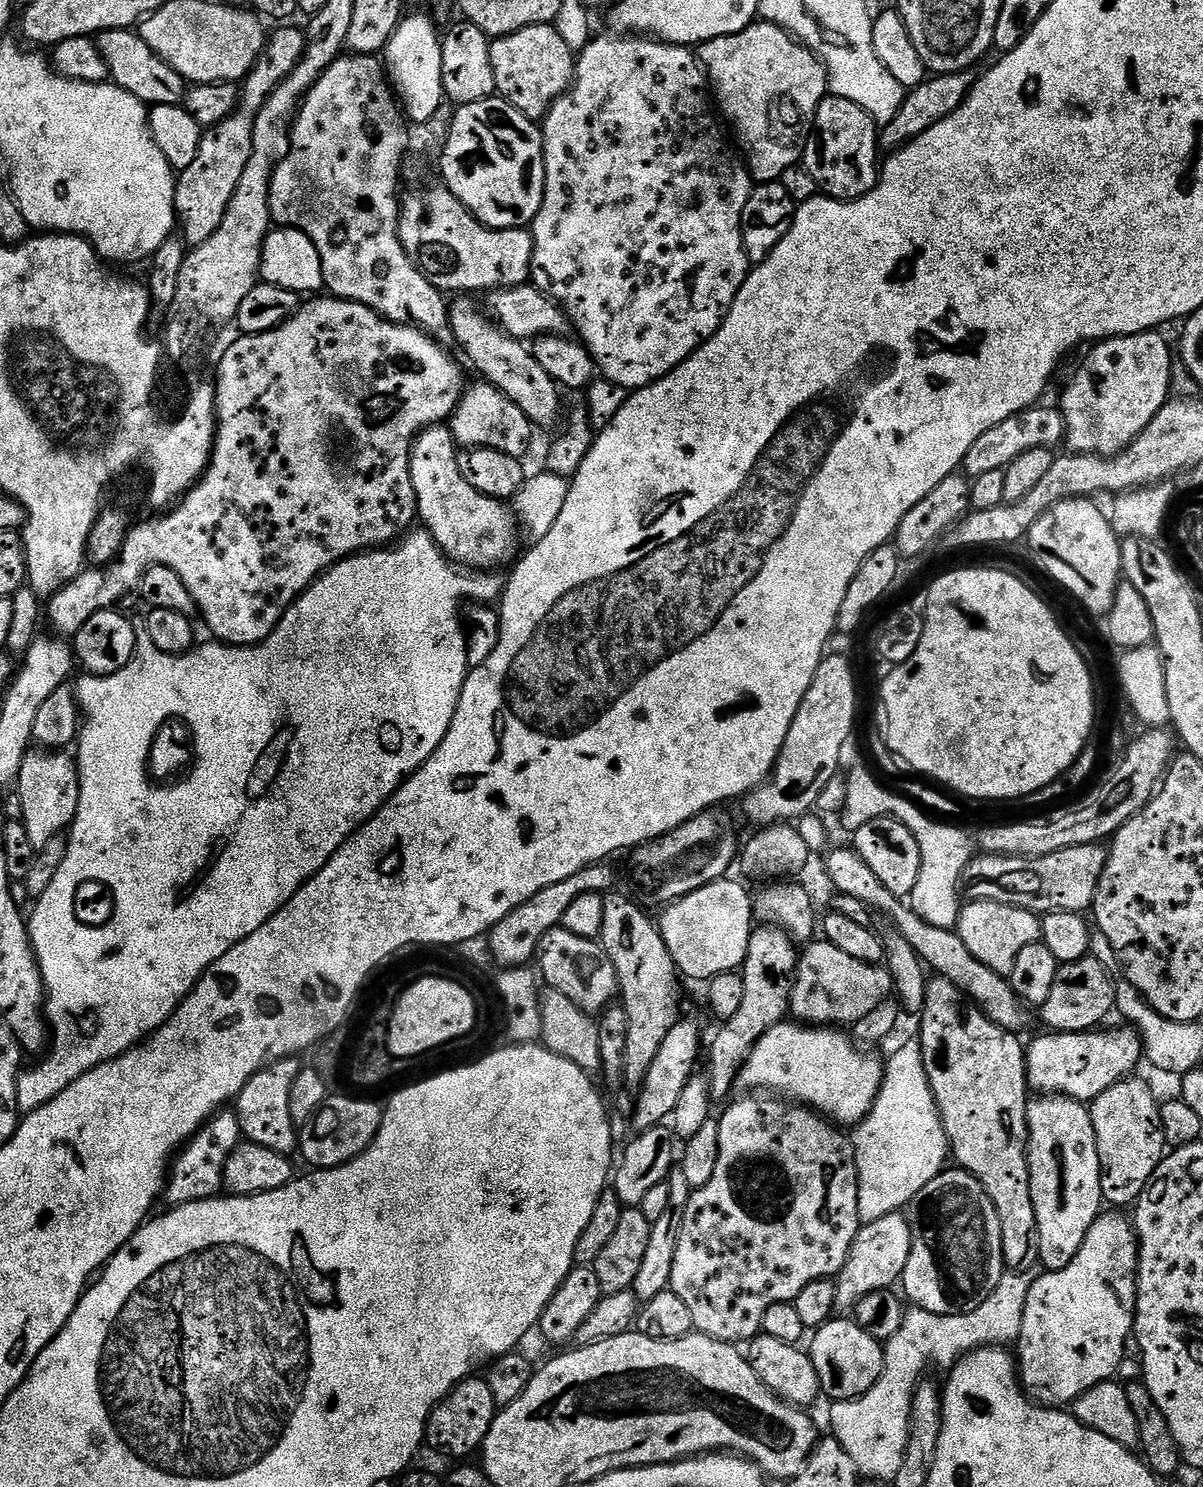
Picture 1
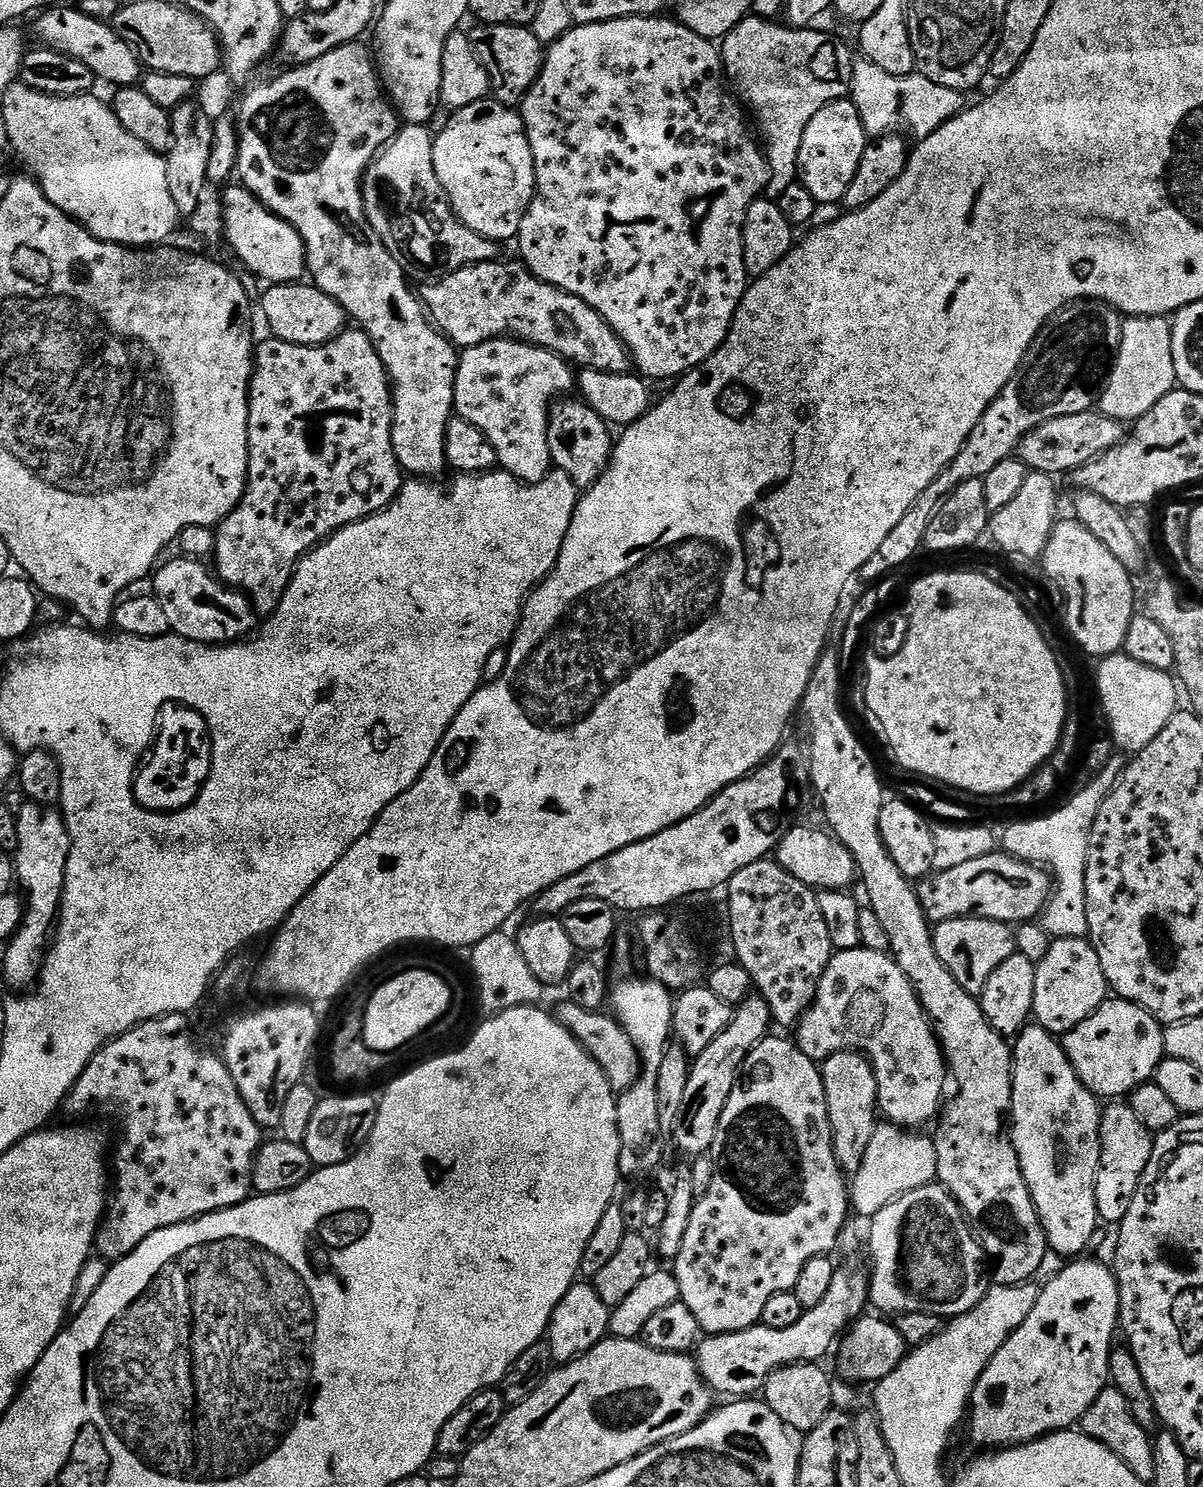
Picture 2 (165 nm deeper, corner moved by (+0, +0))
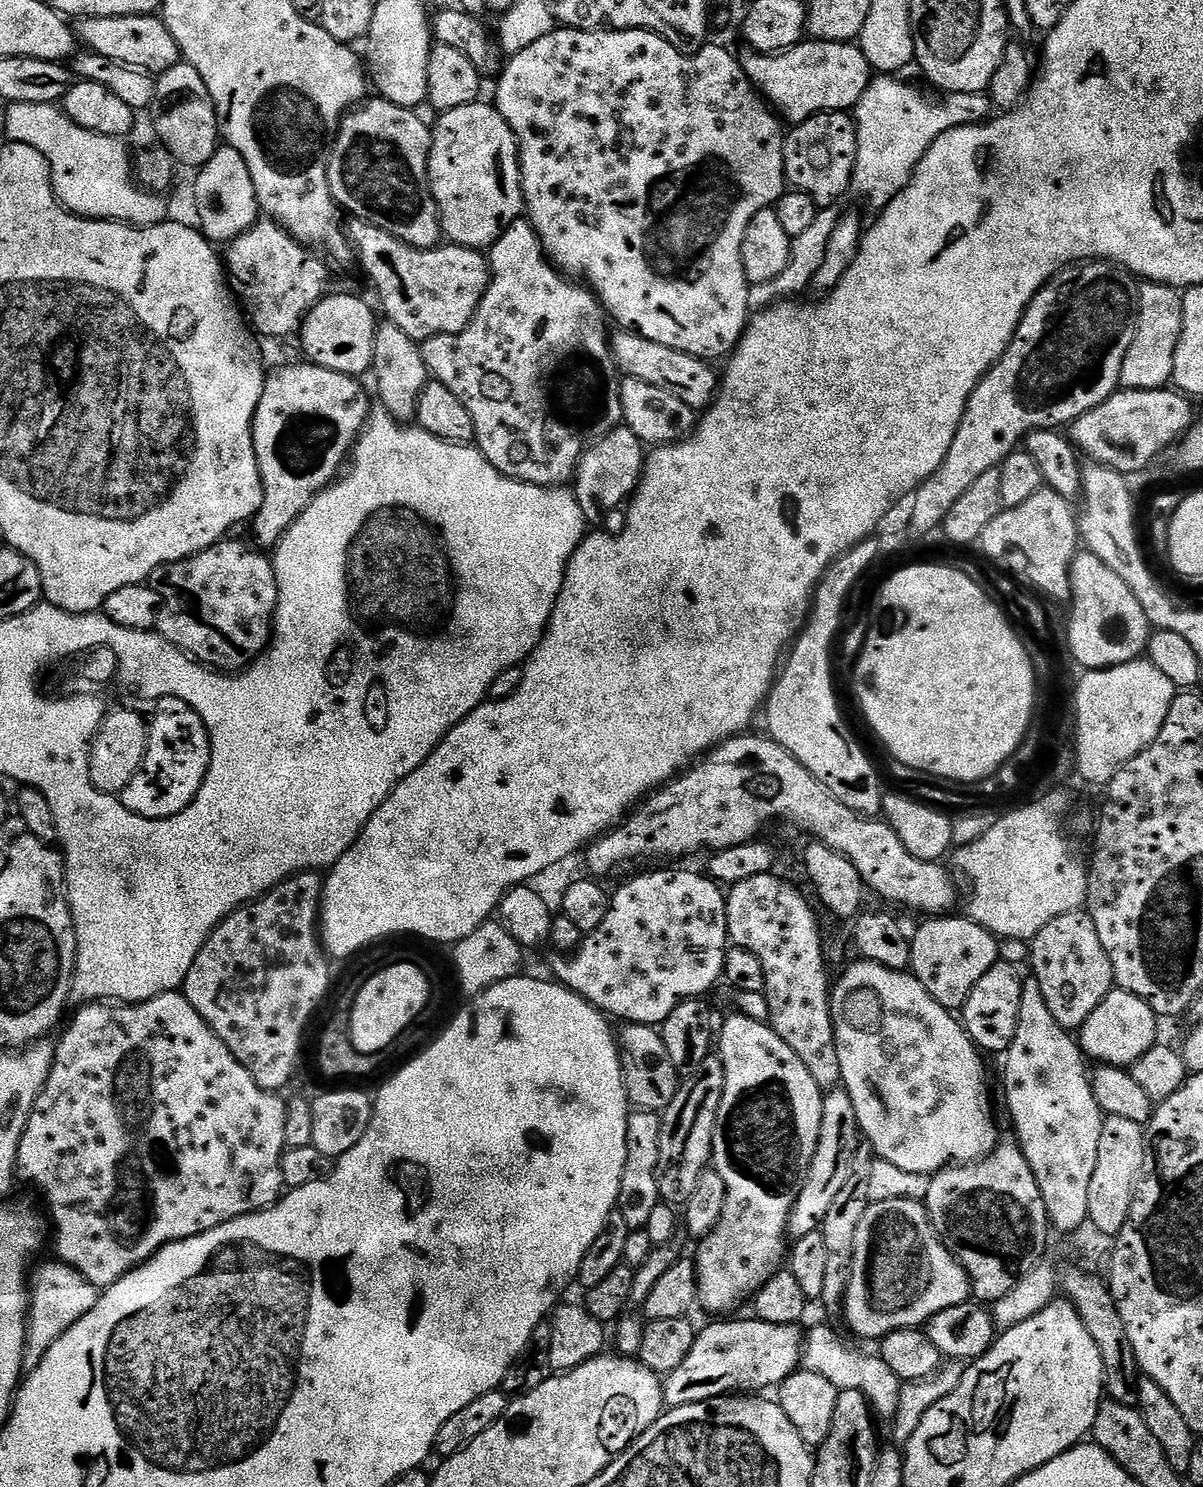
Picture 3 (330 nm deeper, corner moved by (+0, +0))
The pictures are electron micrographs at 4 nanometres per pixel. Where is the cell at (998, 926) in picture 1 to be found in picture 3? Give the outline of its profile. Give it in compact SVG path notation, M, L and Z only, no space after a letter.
M945 914L939 918L928 918L915 933L911 933L913 976L926 986L926 990L943 1008L949 1010L963 1009L966 998L970 998L970 990L978 986L982 974L990 970L998 962L996 956L997 937L978 926L973 920L963 915Z

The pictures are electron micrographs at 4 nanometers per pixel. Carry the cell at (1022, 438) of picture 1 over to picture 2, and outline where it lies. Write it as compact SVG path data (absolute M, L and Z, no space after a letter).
M1099 410L1083 412L1082 414L1066 414L1058 418L1050 418L1042 422L1030 434L1020 439L1018 459L1033 472L1045 472L1054 477L1059 477L1060 472L1071 474L1075 468L1086 466L1094 458L1098 458L1106 450L1119 444L1126 435L1123 423Z

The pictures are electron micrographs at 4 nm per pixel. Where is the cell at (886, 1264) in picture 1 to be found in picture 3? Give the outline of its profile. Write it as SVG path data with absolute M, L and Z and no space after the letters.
M728 1318L725 1324L708 1324L705 1328L701 1327L696 1334L696 1341L694 1342L694 1350L690 1350L690 1354L686 1354L682 1366L678 1366L678 1370L674 1370L668 1376L663 1377L662 1383L664 1385L664 1402L668 1408L677 1408L678 1406L690 1406L698 1402L706 1402L715 1396L727 1396L729 1394L760 1394L763 1393L763 1388L775 1389L791 1372L797 1371L801 1367L802 1357L804 1354L804 1337L803 1331L794 1324L787 1324L786 1326L774 1326L770 1322L762 1322L755 1318L749 1320L732 1320L736 1318Z

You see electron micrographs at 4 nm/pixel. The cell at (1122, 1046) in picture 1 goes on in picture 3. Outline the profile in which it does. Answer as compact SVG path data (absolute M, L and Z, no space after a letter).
M1113 990L1078 1030L1078 1043L1089 1061L1097 1060L1095 1063L1100 1066L1128 1070L1146 1050L1158 1043L1156 1023L1156 1012L1145 1000L1129 992Z

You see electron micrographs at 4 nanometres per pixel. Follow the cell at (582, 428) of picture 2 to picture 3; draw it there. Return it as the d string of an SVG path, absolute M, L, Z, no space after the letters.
M627 426L613 428L605 440L592 445L581 458L574 477L576 497L582 502L597 500L604 508L616 508L619 504L627 505L640 485L645 463L645 444Z

